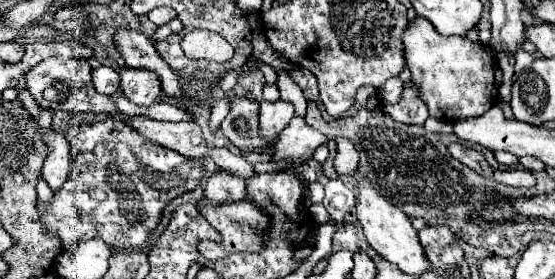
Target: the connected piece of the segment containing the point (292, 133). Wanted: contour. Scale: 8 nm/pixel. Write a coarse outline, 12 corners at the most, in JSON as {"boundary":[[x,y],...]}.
{"boundary":[[295,116],[273,144],[273,160],[307,160],[327,136]]}

